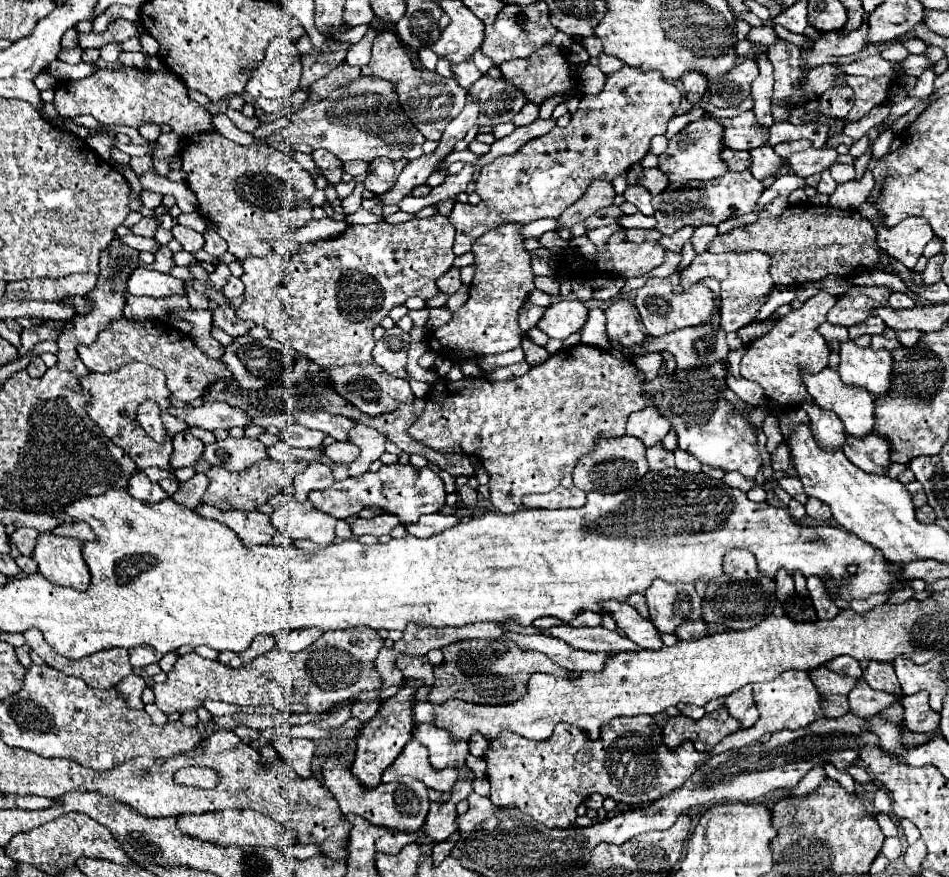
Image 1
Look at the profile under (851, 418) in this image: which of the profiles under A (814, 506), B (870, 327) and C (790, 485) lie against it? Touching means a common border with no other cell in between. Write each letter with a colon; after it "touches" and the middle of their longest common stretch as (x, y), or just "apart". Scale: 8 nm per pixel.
A: apart
B: apart
C: apart

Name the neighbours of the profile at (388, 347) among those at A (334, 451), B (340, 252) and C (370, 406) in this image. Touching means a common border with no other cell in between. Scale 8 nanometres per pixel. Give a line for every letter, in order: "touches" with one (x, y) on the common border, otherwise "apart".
A: apart
B: touches (372, 353)
C: touches (391, 372)

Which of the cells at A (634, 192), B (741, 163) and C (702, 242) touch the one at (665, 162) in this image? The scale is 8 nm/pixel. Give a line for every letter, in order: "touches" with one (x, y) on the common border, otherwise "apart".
A: apart
B: touches (724, 159)
C: apart

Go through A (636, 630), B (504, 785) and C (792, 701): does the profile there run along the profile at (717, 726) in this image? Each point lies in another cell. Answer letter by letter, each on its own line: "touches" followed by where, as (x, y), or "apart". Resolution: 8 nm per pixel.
A: apart
B: touches (680, 743)
C: touches (723, 738)

